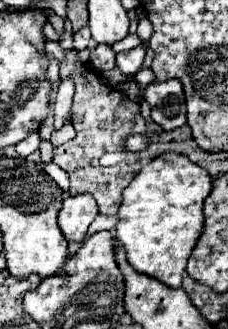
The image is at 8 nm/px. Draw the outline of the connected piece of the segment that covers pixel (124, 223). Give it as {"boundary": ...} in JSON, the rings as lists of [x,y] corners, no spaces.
{"boundary":[[[162,153],[146,163],[122,193],[116,241],[126,249],[128,263],[168,287],[180,287],[186,263],[204,229],[202,203],[212,191],[208,171],[180,153]]]}

